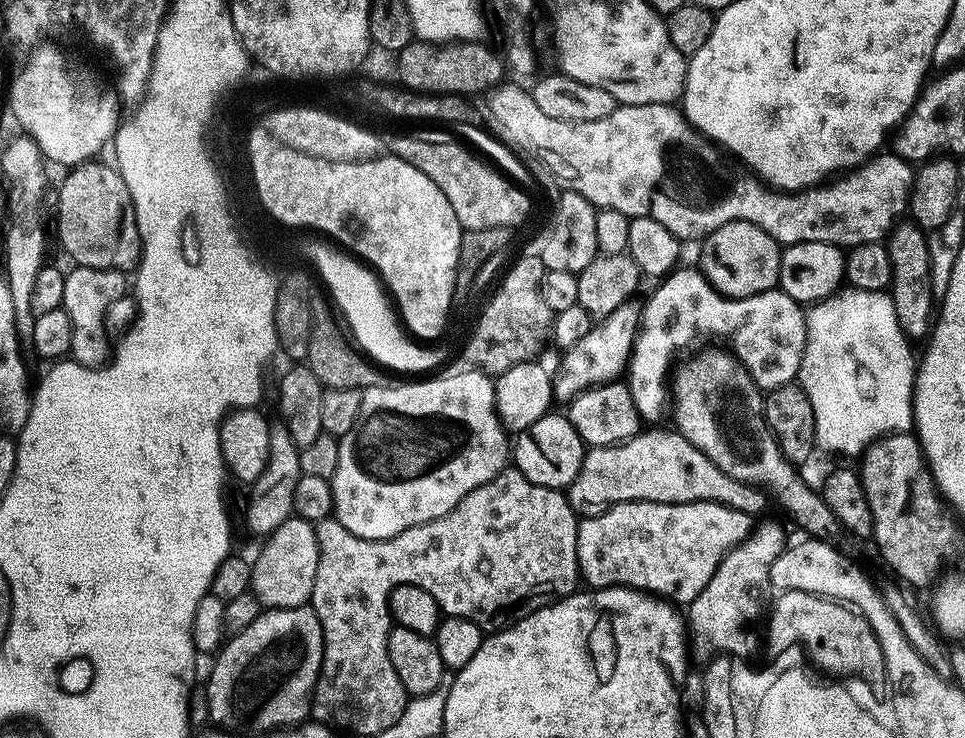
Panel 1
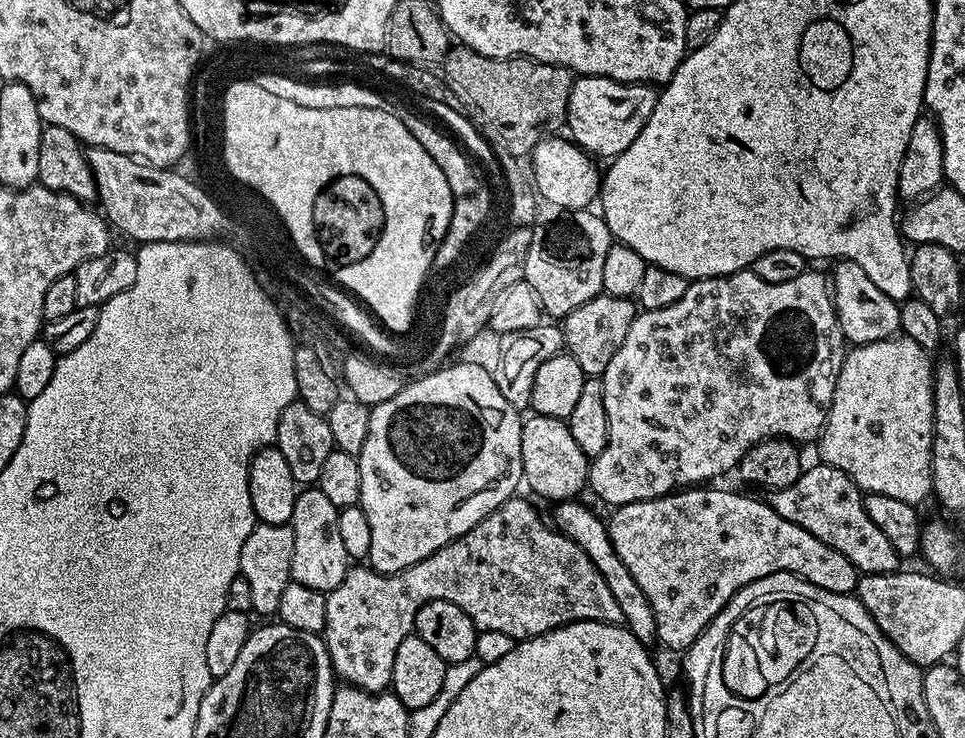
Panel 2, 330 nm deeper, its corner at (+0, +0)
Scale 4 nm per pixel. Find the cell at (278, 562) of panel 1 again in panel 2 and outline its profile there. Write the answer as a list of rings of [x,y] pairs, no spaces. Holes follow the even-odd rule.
[[[308,486],[297,491],[294,502],[294,514],[290,521],[294,530],[294,558],[292,559],[292,580],[302,586],[310,586],[310,590],[318,590],[325,594],[333,592],[334,589],[346,578],[350,567],[350,558],[346,554],[346,545],[342,542],[342,537],[338,531],[338,518],[340,509],[322,494],[318,486]]]

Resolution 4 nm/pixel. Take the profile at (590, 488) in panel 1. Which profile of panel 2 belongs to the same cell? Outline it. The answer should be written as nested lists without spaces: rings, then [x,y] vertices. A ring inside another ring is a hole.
[[[816,462],[813,468],[812,465],[805,467],[794,486],[772,492],[766,502],[778,514],[782,514],[786,522],[802,526],[802,530],[826,542],[826,546],[834,546],[838,554],[846,554],[846,558],[850,558],[850,562],[854,562],[854,566],[862,574],[886,574],[901,567],[902,557],[896,553],[894,546],[890,546],[886,534],[882,534],[882,530],[874,526],[870,514],[866,514],[862,490],[845,472],[834,466]]]

